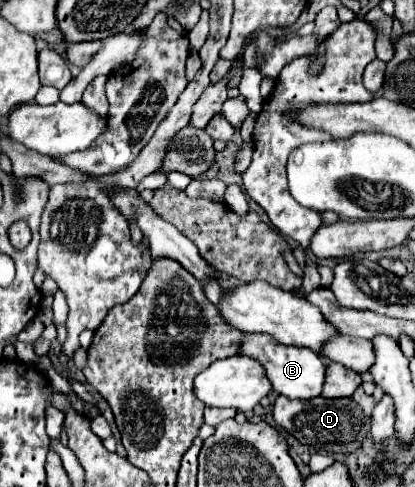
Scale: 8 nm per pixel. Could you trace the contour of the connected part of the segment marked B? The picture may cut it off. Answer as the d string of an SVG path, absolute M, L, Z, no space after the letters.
M245 333L239 345L239 355L247 355L259 361L265 367L267 379L279 395L287 395L289 399L313 399L321 395L325 365L319 355L307 347L283 345L269 333Z

